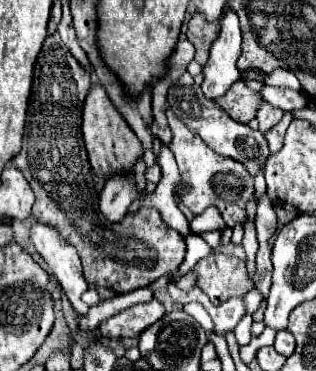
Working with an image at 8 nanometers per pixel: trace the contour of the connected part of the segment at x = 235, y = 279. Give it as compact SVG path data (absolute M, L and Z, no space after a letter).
M211 254L192 268L196 274L196 286L205 292L218 306L231 297L243 296L254 288L246 262L234 254Z

